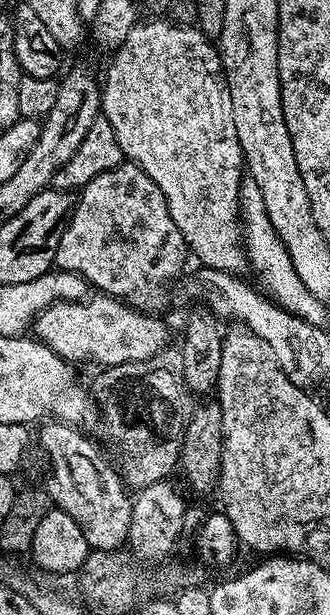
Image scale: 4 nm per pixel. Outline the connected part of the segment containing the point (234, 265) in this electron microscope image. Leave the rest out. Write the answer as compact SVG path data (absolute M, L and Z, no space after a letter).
M154 19L158 21L146 21L135 25L134 30L128 35L128 39L113 54L114 62L110 65L110 70L106 73L106 81L102 85L102 111L101 116L112 123L112 129L116 131L116 139L122 148L123 158L131 165L140 166L160 187L168 203L168 209L174 222L180 227L180 235L184 235L187 250L194 253L203 261L207 270L218 270L230 274L241 274L241 269L247 268L248 262L244 252L243 242L240 240L240 225L234 220L239 220L240 209L238 213L238 200L242 197L242 173L244 177L244 154L238 136L236 135L236 119L232 115L232 95L226 86L226 73L222 69L222 58L216 48L215 42L210 41L204 34L198 30L198 27L187 27L185 25L176 25L170 19Z

